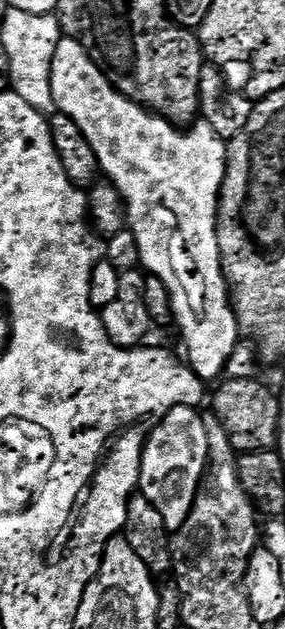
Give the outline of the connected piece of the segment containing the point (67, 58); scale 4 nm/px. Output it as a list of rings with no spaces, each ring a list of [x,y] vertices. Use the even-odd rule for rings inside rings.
[[[69,36],[62,38],[62,41],[57,44],[56,54],[53,55],[51,87],[56,110],[64,113],[69,119],[73,119],[73,123],[77,123],[77,127],[81,127],[81,135],[85,135],[85,139],[89,139],[89,147],[93,147],[93,155],[97,155],[100,170],[105,174],[106,180],[117,187],[117,191],[122,195],[123,201],[127,204],[127,224],[131,233],[137,239],[139,260],[142,268],[150,276],[161,279],[161,283],[165,283],[165,287],[169,291],[171,306],[175,312],[173,321],[176,326],[179,324],[179,329],[183,332],[183,345],[187,348],[185,357],[192,371],[204,383],[211,383],[214,377],[220,376],[219,378],[222,378],[224,376],[224,374],[222,375],[223,368],[226,367],[227,360],[234,355],[235,344],[238,343],[239,337],[241,338],[241,330],[231,304],[231,294],[227,278],[223,276],[223,258],[219,256],[219,192],[223,189],[223,180],[225,179],[225,171],[227,170],[227,141],[220,138],[213,131],[213,127],[205,120],[196,120],[190,128],[184,131],[182,128],[172,125],[171,122],[166,121],[163,117],[149,112],[148,109],[141,108],[137,103],[133,103],[125,94],[120,93],[112,85],[110,79],[103,74],[99,64],[91,58],[91,54],[88,53],[83,43],[75,41]]]

